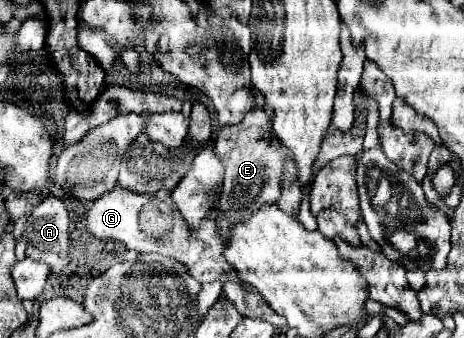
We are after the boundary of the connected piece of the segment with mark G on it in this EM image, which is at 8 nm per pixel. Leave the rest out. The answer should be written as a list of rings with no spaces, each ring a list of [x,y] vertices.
[[[116,185],[112,191],[94,199],[86,213],[82,215],[82,225],[88,235],[96,239],[114,239],[124,243],[126,249],[138,253],[160,253],[164,257],[174,257],[184,263],[188,273],[200,283],[210,283],[212,279],[222,279],[230,271],[230,265],[222,257],[222,237],[214,229],[212,219],[204,219],[198,229],[190,229],[182,213],[156,195],[140,195]]]

